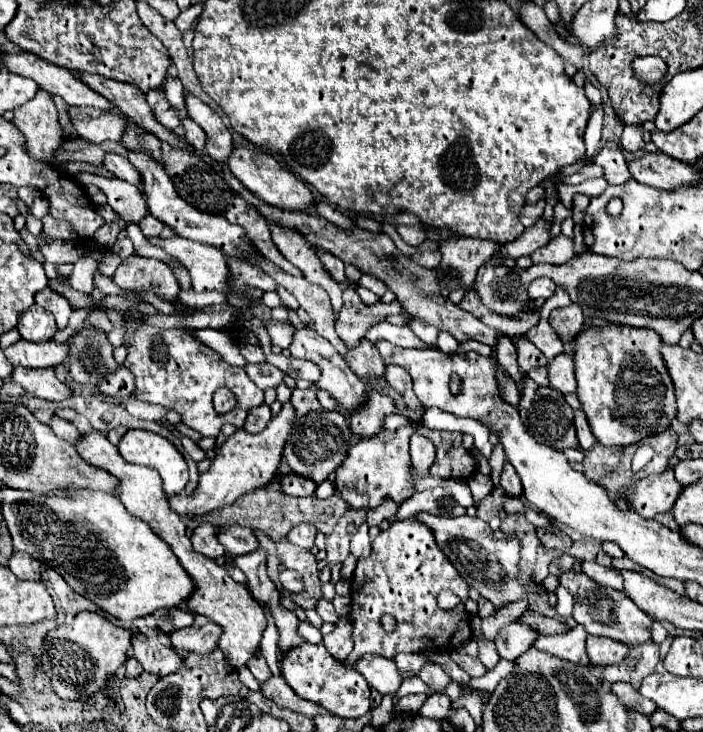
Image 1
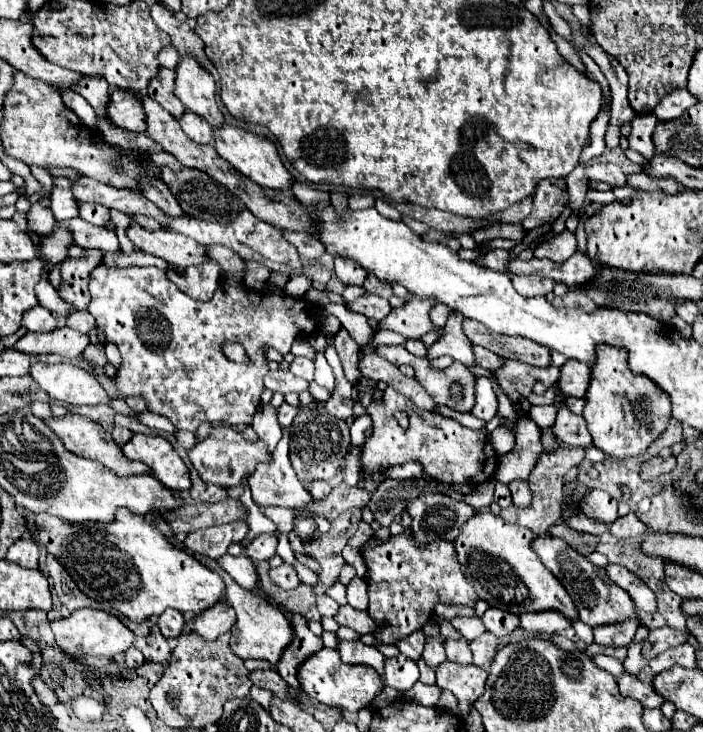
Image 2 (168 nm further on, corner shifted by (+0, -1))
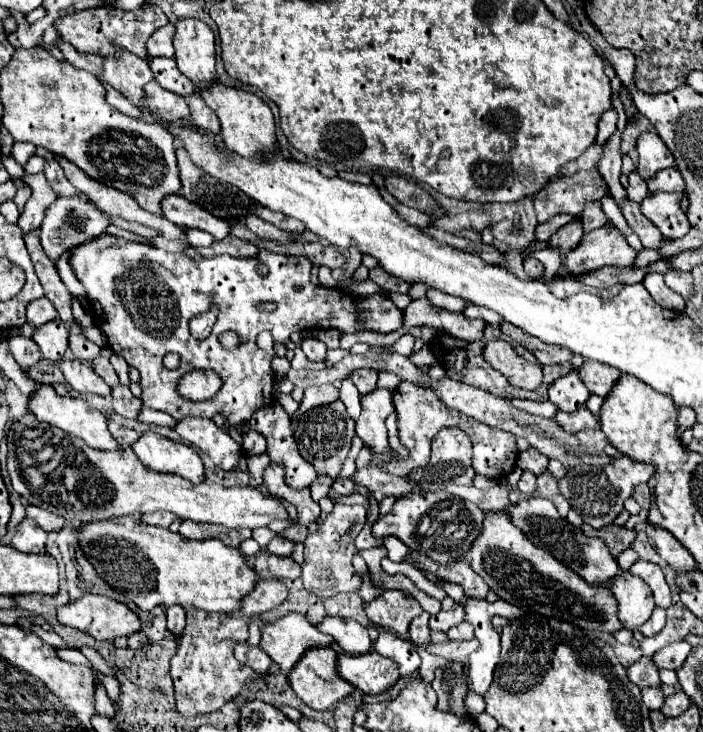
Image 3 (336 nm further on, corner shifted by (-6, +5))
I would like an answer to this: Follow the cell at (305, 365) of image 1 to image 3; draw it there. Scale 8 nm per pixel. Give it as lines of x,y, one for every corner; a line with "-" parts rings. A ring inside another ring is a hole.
305,338
301,342
301,350
307,354
309,360
315,360
315,362
321,362
327,358
327,346
317,338

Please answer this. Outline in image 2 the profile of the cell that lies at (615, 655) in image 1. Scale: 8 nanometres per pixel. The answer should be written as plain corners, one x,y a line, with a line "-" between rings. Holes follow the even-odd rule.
633,618
633,622
625,622
625,626
597,626
597,630
593,630
595,644
611,648
629,646
633,642
635,630
637,630
637,618

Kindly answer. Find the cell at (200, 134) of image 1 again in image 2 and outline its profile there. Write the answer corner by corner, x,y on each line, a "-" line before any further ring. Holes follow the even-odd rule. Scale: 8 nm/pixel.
185,110
185,114
179,120
183,132
197,144
211,144
213,142
213,130
203,118
197,118
191,110

